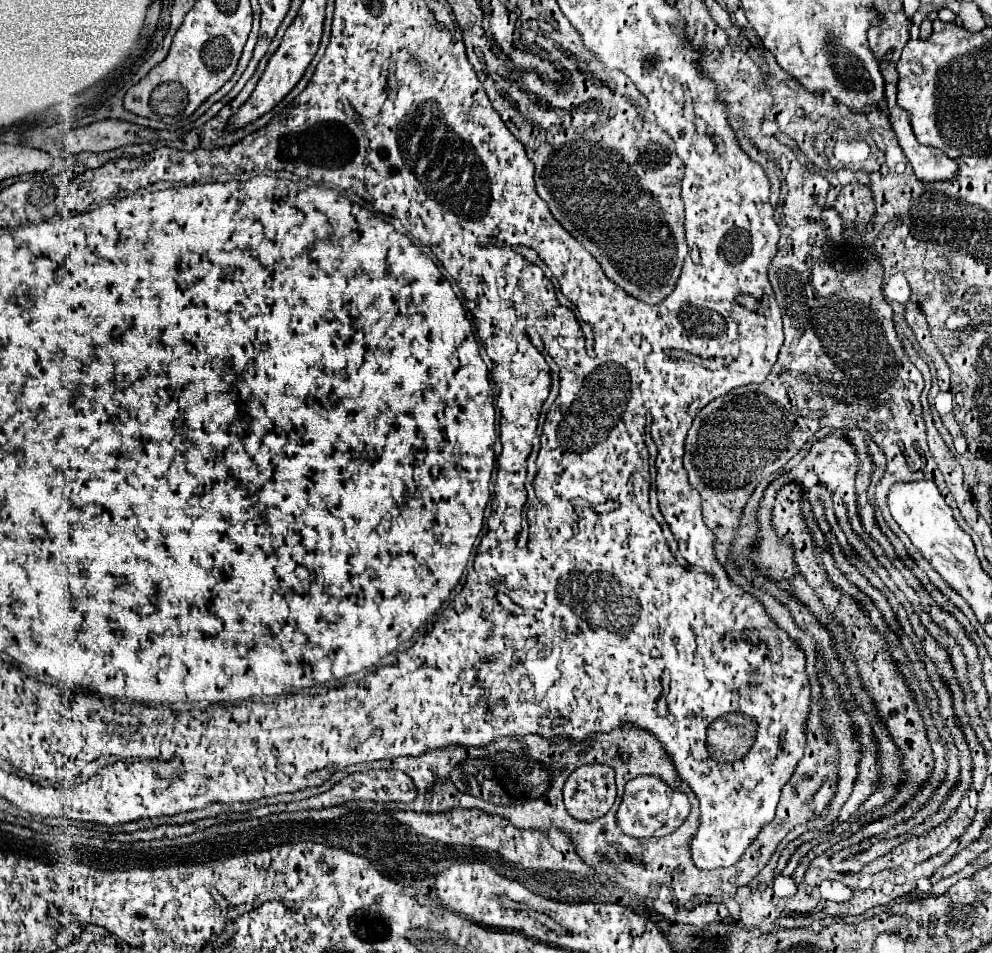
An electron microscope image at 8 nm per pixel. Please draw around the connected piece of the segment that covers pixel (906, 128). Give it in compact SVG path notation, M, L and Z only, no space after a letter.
M882 62L880 64L880 70L882 70L882 76L884 76L884 82L886 82L886 104L888 104L888 110L890 110L890 120L892 120L892 128L894 128L894 134L900 142L900 148L904 150L906 158L910 160L912 168L914 168L914 174L918 180L922 182L950 182L952 178L956 178L958 174L958 164L956 160L948 158L942 150L934 148L934 146L922 146L916 142L916 136L912 134L912 126L910 126L910 118L908 118L908 112L904 112L902 106L898 106L896 102L896 68L890 64L890 62Z

